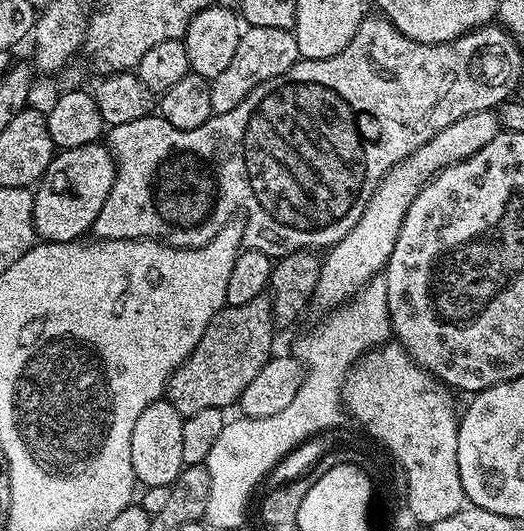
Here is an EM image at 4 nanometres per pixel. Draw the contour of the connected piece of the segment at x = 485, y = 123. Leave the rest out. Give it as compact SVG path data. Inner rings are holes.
M478 110L474 114L466 114L466 118L458 118L458 122L450 122L446 130L438 130L430 142L418 146L414 154L393 166L382 178L378 190L374 190L370 196L370 202L366 204L366 210L362 212L362 218L358 218L354 230L350 230L346 238L327 249L320 265L315 307L324 308L323 310L338 308L372 279L381 275L388 267L390 254L394 254L394 242L398 242L402 222L414 198L418 198L420 191L432 181L437 172L478 154L478 150L482 150L486 142L494 142L501 131L500 117L495 111Z

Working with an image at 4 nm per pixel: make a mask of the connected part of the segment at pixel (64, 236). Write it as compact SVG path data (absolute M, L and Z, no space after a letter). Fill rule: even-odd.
M107 143L59 149L33 191L35 235L53 244L81 239L98 218L98 210L102 210L102 202L106 202L116 176L116 161Z

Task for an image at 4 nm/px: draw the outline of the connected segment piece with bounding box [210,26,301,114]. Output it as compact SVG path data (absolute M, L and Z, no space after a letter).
M251 26L245 27L240 33L238 50L230 66L218 74L218 78L211 80L210 106L215 114L226 114L226 110L234 110L238 102L242 102L262 82L270 78L278 78L278 74L286 74L290 66L301 59L296 41L295 31L286 28L275 28L274 26Z

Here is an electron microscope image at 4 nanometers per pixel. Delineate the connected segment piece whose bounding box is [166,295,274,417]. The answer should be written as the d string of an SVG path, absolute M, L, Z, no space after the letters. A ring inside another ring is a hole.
M267 295L254 298L242 306L220 309L202 334L198 346L174 370L168 380L166 399L183 417L211 408L231 409L240 399L242 390L254 382L254 374L273 355L272 301Z

